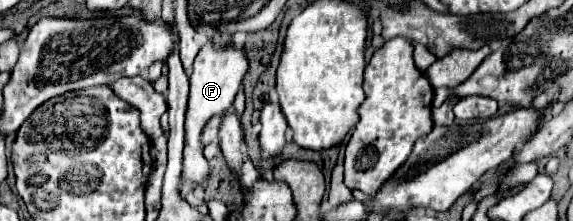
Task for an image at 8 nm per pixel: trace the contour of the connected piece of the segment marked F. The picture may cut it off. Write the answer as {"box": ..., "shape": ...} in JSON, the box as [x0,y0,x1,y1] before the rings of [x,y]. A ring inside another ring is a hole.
{"box":[183,42,247,190],"shape":[[[207,42],[195,62],[193,62],[193,74],[189,78],[191,82],[191,92],[189,92],[189,104],[185,112],[185,150],[183,150],[183,190],[187,190],[187,184],[203,184],[211,176],[211,166],[209,160],[203,156],[203,142],[201,134],[205,130],[205,124],[219,112],[225,112],[233,100],[235,94],[241,86],[243,74],[247,72],[247,58],[243,50],[237,50],[231,42],[219,44],[219,42]]]}

